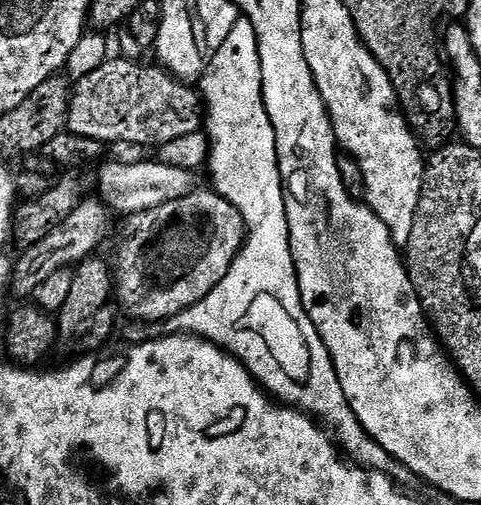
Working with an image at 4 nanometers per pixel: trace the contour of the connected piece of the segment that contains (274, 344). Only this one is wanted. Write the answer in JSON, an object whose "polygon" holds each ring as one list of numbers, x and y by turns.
{"polygon":[[238,19,235,27,231,27,231,35,223,39,223,47,215,51,211,63,205,68,205,74,199,82,199,92,207,110,207,134,211,146,207,172,213,176,211,185,215,192,230,201,243,215,245,244,238,251,237,258,231,263,225,278,209,294,199,299,195,307,187,307,187,311,179,311,179,315,171,319,152,322,148,326,148,336,154,338,192,335,217,345,232,357,236,357,253,376,254,381,282,406,300,409,302,413,307,413,320,422,332,434,342,454,350,462,360,465,362,469,385,473,397,483,410,480,409,468,400,465,390,453,383,451,383,447,379,447,379,443,375,443,373,436,361,426,355,411,351,411,347,395,340,393,341,384,333,360,330,359,315,323,311,323,301,302,301,292,289,242,285,187,281,183,281,172,277,162,275,131,271,127,271,119,263,103,259,43,255,39,255,27,250,21]]}

